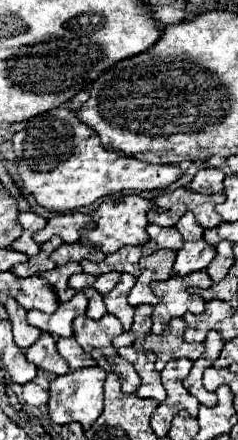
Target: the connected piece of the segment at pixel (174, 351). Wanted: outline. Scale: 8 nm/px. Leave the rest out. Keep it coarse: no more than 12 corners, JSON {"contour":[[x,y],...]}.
{"contour":[[171,319],[161,335],[149,333],[143,349],[157,355],[165,363],[201,357],[203,343],[185,343],[183,319]]}

